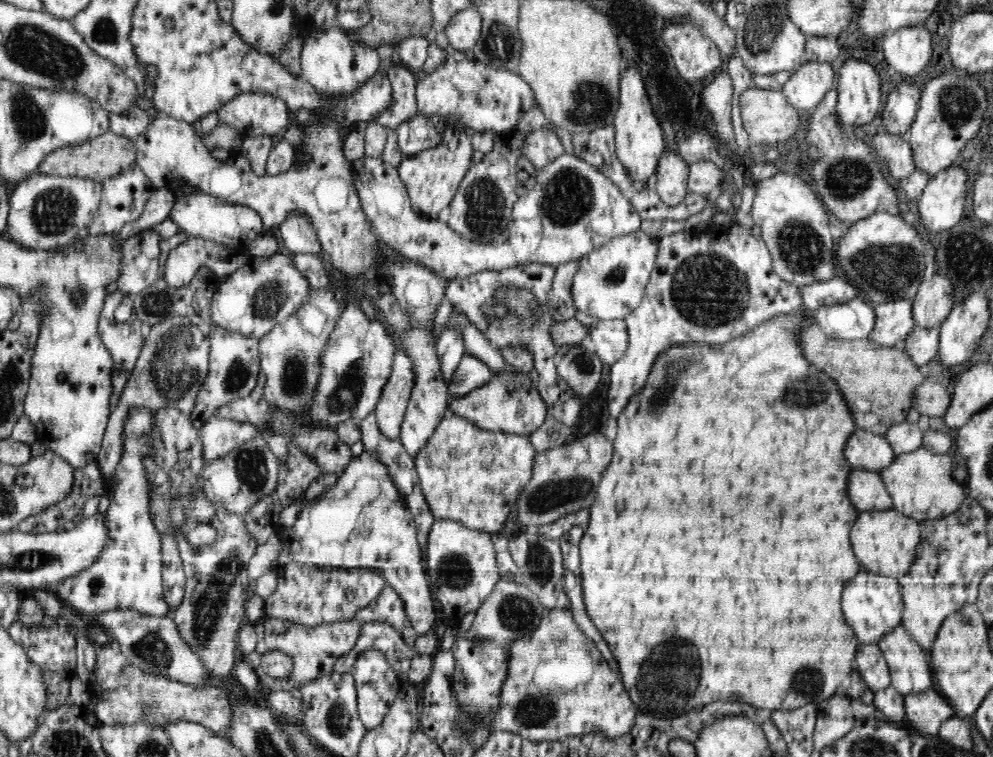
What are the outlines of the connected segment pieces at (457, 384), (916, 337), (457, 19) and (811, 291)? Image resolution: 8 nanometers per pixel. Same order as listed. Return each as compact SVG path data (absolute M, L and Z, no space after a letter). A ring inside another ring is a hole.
M465 353L456 369L454 380L447 385L447 390L452 397L463 397L471 390L486 385L492 376L493 372L486 363Z
M939 327L914 328L903 344L906 354L923 370L939 349Z
M474 7L458 12L445 29L449 44L454 50L469 54L479 41L482 22L483 19Z
M831 278L824 282L813 282L799 287L803 307L812 311L830 305L837 305L856 298L858 289L846 279Z

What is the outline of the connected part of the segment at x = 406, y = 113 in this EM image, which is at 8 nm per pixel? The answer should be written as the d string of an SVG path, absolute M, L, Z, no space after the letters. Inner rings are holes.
M391 63L387 68L387 76L394 91L394 101L390 109L372 121L395 129L400 122L406 122L418 113L415 98L417 75L402 64Z

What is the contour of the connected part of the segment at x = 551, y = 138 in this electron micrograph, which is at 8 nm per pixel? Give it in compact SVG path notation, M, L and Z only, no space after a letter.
M540 127L527 132L522 156L525 156L538 171L564 153L564 145L552 129Z

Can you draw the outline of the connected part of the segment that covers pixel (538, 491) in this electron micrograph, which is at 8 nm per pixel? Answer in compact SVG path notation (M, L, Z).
M602 434L587 435L545 452L537 452L532 478L520 494L514 510L517 519L515 522L522 526L523 531L535 530L577 510L589 509L613 455L613 442Z

